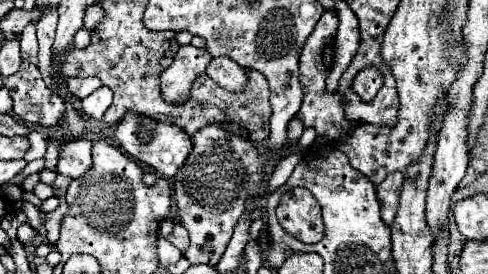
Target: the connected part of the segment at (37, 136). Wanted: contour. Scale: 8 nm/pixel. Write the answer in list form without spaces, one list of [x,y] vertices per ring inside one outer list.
[[[33,129],[31,135],[29,135],[27,139],[29,139],[31,145],[29,145],[27,153],[25,153],[25,159],[27,159],[27,161],[33,161],[33,159],[45,157],[45,151],[47,151],[47,139],[45,139],[37,129]]]

